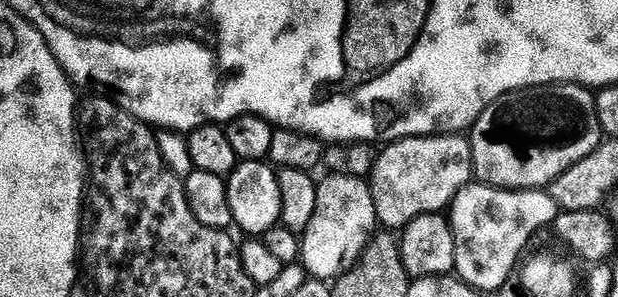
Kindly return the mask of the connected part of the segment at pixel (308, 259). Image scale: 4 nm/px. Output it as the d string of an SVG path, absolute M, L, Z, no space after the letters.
M333 173L325 176L324 180L320 179L316 184L317 207L300 239L299 262L316 281L335 280L359 260L372 231L368 219L376 219L376 210L368 207L368 199L364 199L364 189L369 184L366 182L360 187L363 178Z

